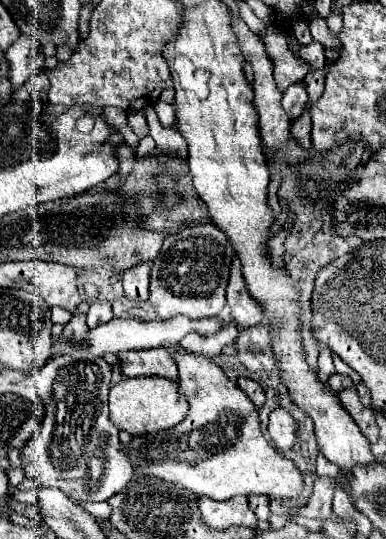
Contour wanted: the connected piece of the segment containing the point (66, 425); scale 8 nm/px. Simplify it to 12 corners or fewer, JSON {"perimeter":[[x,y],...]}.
{"perimeter":[[105,360],[29,374],[47,414],[25,476],[109,500],[133,476],[107,412]]}

